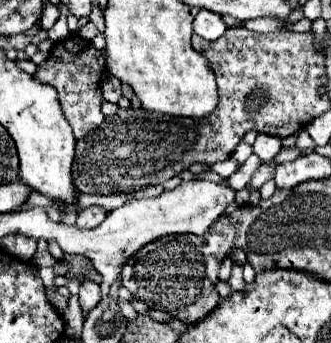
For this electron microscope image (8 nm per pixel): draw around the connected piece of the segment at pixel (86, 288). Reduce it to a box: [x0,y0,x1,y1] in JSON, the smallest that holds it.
[79,281,101,313]

